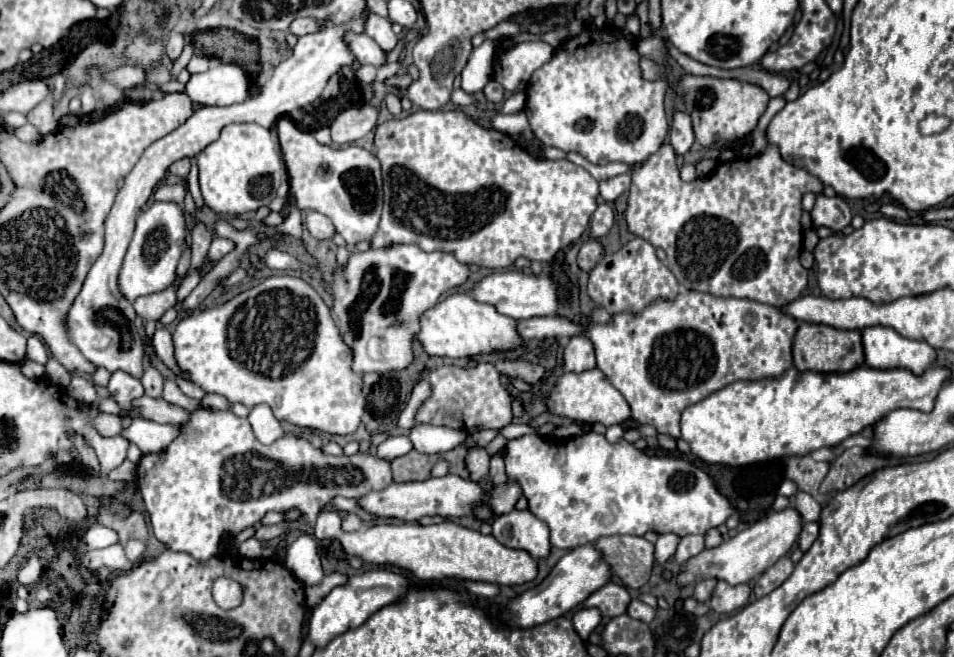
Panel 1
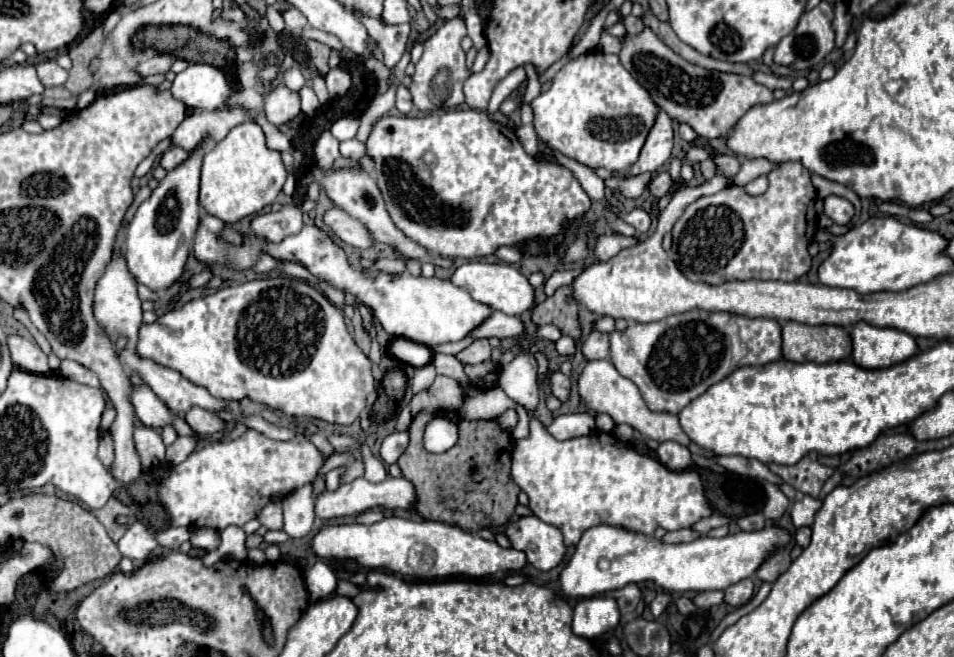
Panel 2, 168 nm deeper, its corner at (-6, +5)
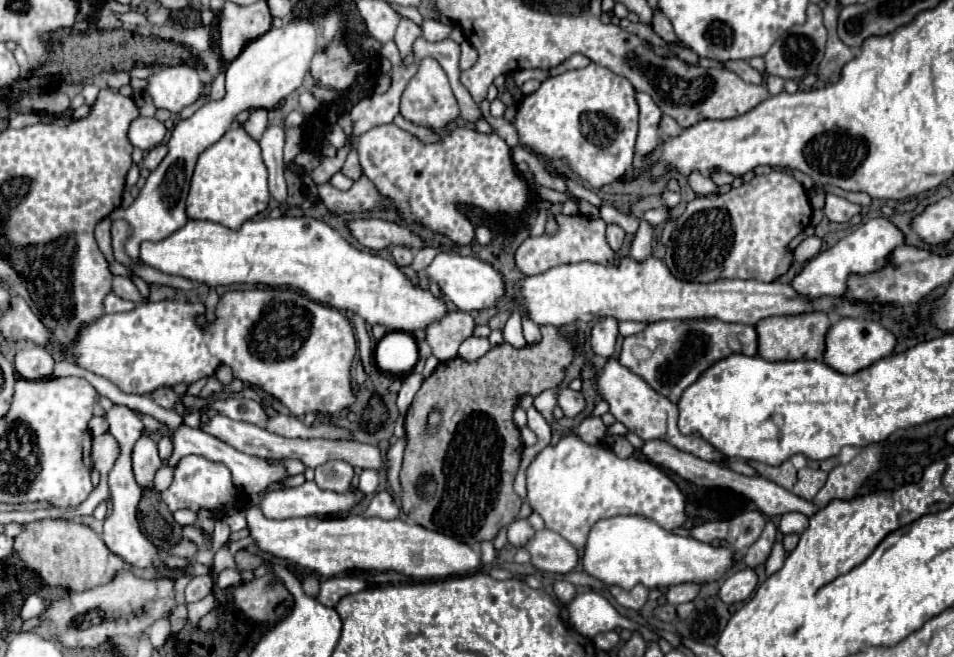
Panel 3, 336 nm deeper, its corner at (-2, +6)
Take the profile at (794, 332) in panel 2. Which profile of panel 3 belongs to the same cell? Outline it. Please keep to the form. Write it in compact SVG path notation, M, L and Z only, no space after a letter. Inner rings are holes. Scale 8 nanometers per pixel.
M825 312L793 314L793 318L763 318L757 322L757 354L765 360L821 360L825 348L825 332L831 320Z

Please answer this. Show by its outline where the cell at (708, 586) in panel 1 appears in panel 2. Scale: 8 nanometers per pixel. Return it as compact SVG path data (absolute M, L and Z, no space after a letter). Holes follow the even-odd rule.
M703 591L693 601L695 601L697 607L713 607L713 605L719 605L723 601L723 591Z

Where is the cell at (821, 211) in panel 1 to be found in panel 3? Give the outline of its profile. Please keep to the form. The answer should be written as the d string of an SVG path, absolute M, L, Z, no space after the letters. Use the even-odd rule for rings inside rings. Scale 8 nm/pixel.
M827 194L827 202L825 202L823 212L825 212L825 216L827 216L831 222L849 222L855 214L861 212L861 206L849 202L849 200L841 198L841 196Z

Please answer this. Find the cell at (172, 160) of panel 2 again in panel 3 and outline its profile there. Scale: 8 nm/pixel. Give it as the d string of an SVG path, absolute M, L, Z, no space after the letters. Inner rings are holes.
M161 142L161 144L157 144L155 148L151 148L151 150L145 154L143 166L145 166L147 170L155 170L155 168L159 166L159 162L165 158L165 154L167 154L167 146Z

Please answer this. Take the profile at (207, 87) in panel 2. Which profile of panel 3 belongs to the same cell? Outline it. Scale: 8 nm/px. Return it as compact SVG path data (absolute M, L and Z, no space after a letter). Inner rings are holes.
M165 66L147 78L145 92L151 96L155 108L165 108L171 114L179 114L181 108L199 98L199 74L191 66Z

